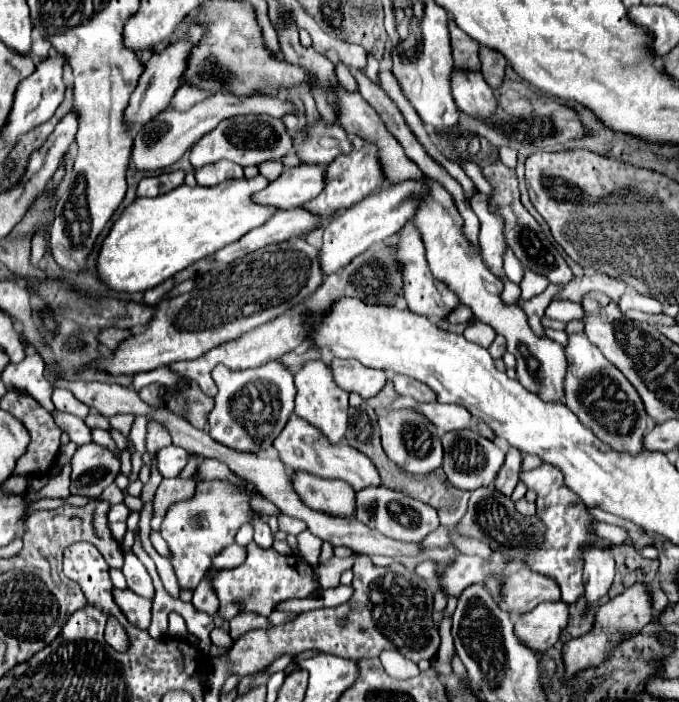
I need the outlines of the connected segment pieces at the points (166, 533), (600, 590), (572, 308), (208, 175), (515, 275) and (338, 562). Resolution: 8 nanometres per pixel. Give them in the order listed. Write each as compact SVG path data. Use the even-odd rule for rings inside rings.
M239 478L239 484L233 484L229 480L211 480L199 482L191 498L173 502L169 506L161 524L161 536L169 546L169 562L175 570L181 590L195 590L211 568L213 558L235 542L235 534L243 524L251 522L251 498L255 494L259 494L259 490L243 478Z
M589 548L585 552L585 574L583 574L583 584L585 584L583 598L589 606L607 594L613 576L615 576L615 562L611 552Z
M551 300L545 315L555 320L577 320L583 316L583 306L569 300Z
M219 160L215 164L207 164L203 168L199 168L195 172L195 178L197 178L197 184L199 186L217 186L229 178L235 178L235 180L241 180L245 178L243 174L243 168L239 168L239 164L235 162L227 162L227 160Z
M507 246L505 254L503 254L503 268L505 268L505 274L511 282L519 284L521 278L523 278L523 268L521 268L521 262L515 258L515 254L511 252L511 248Z
M353 552L349 558L337 558L337 556L333 556L331 560L321 562L321 564L317 566L317 570L315 570L315 572L319 574L321 588L333 588L333 586L339 586L339 576L341 576L341 572L347 570L347 568L351 568L357 556L359 556L359 554Z

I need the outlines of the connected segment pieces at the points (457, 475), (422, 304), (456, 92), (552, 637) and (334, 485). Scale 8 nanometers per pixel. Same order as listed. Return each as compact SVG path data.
M451 430L451 432L445 432L441 442L443 442L443 450L445 450L443 470L447 474L447 480L453 486L461 488L461 490L475 490L479 486L491 484L495 480L503 460L505 460L505 452L493 440L483 438L475 430Z
M409 220L403 230L399 230L395 234L399 240L395 244L395 256L397 256L397 262L403 266L401 274L403 274L403 296L407 300L407 306L411 312L415 314L423 314L423 316L429 316L429 318L443 318L447 316L459 302L457 294L451 292L451 288L447 288L445 282L439 282L429 266L427 266L427 260L425 260L425 246L423 246L423 240L421 240L421 234L417 230L417 226L413 224L413 220Z
M453 70L451 90L455 104L475 118L487 118L487 114L491 114L491 110L497 106L493 88L483 80L481 72Z
M541 602L531 612L517 616L515 636L535 654L543 654L559 640L559 634L567 626L567 618L569 612L565 602Z
M295 472L291 480L295 492L301 494L309 508L337 518L355 516L355 490L347 482L325 480L303 472Z

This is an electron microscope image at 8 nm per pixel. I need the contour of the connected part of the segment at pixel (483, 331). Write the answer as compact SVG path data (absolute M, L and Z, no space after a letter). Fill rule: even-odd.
M475 322L473 326L469 326L463 336L469 340L469 342L475 342L483 348L489 348L497 336L497 332L489 326L489 324L483 324L483 322Z

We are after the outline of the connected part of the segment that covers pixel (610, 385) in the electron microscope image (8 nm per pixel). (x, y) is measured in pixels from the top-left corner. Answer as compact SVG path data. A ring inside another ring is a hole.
M571 334L565 354L569 358L565 396L567 408L579 418L579 422L583 422L583 426L593 430L601 442L609 444L617 452L637 456L643 450L643 434L647 430L647 412L643 410L637 390L615 366L611 366L611 362L607 362L585 334Z

